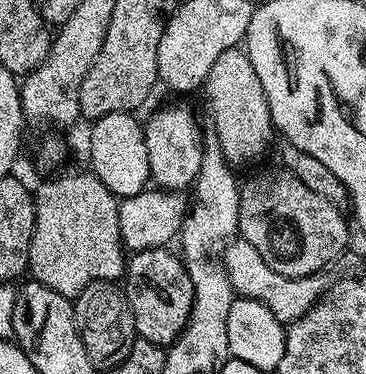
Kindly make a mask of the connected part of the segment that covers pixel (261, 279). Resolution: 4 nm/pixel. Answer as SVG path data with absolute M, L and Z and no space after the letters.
M241 237L235 238L226 246L224 266L226 271L230 274L230 284L232 285L235 296L243 299L251 299L252 301L260 301L264 305L268 305L268 309L272 309L274 316L276 316L283 325L292 324L311 311L319 299L326 294L328 286L328 279L325 279L327 276L322 273L317 275L305 275L297 279L296 277L284 277L284 273L276 273L272 269L268 269L268 261L264 261L264 257L260 257L260 253L257 249L252 245L248 245L248 241Z

